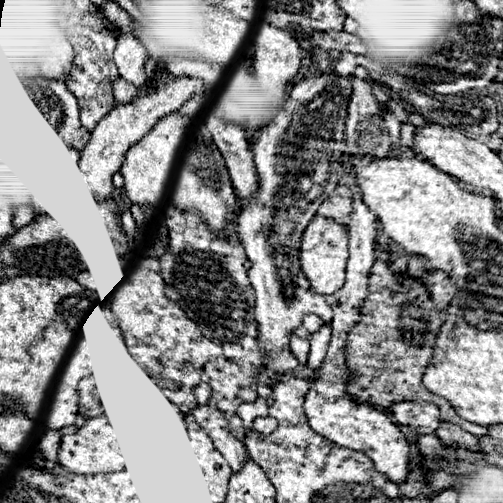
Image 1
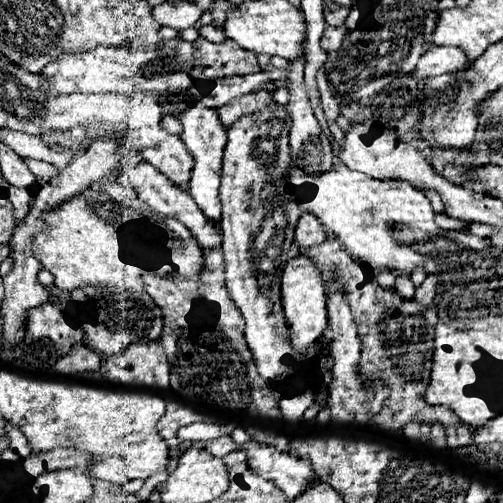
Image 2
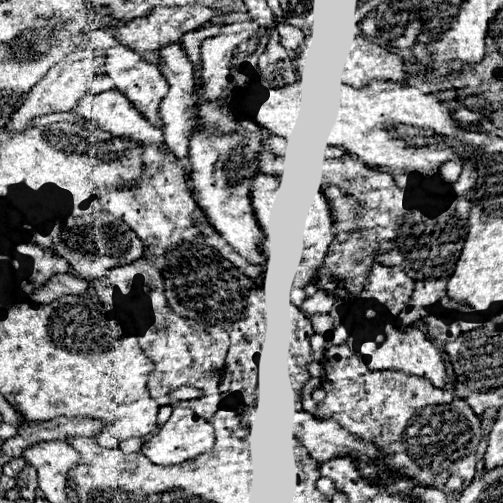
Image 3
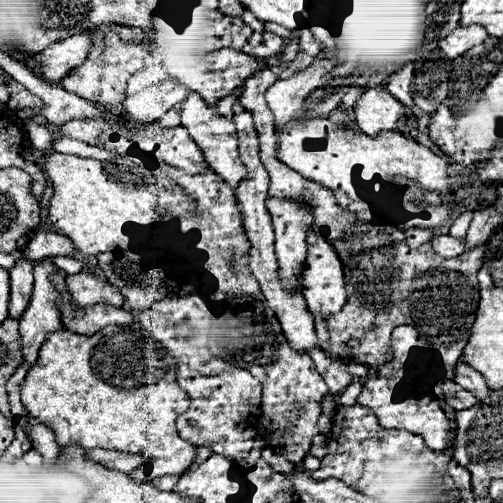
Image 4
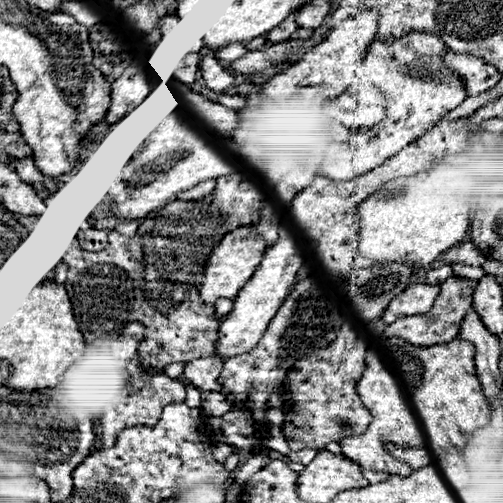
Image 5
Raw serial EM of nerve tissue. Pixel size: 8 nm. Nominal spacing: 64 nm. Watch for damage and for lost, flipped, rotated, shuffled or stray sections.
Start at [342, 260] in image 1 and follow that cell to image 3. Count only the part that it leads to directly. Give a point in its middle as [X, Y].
[315, 226]

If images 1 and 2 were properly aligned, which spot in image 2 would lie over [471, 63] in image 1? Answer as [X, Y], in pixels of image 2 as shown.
[391, 52]

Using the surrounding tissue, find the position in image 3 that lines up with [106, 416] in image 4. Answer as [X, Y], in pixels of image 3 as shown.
[73, 381]

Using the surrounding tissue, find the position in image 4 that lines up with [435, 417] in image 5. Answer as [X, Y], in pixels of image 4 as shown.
[83, 402]

